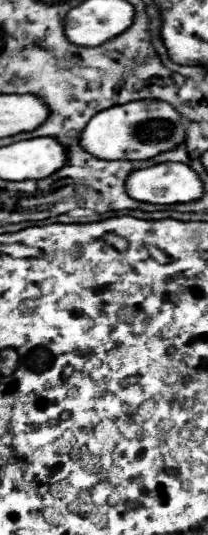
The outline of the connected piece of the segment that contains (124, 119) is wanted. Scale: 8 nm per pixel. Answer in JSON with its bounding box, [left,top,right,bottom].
[79,99,185,159]

